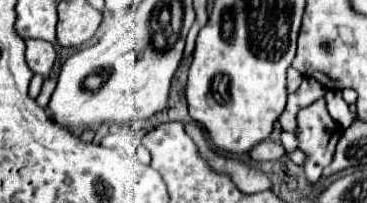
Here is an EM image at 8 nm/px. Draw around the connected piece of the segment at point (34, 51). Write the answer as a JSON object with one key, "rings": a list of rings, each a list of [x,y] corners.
{"rings":[[[25,38],[25,56],[27,56],[27,66],[35,70],[35,74],[47,76],[51,72],[51,66],[55,62],[55,48],[51,42],[45,40],[35,40],[35,38]]]}

